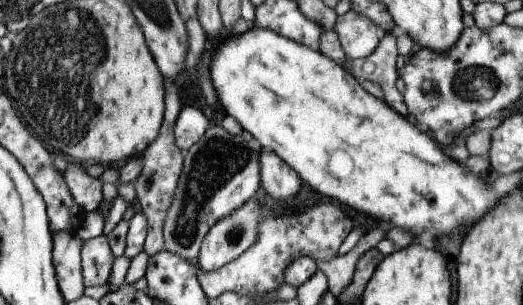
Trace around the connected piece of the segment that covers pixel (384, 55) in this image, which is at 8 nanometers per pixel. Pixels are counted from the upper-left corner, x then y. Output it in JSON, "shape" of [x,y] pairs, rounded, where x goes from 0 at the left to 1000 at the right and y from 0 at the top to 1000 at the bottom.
{"shape":[[[744,98],[723,134],[709,180],[681,197],[658,193],[656,226],[671,243],[686,272],[694,262],[725,279],[732,302],[732,331],[761,374],[782,390],[769,311],[753,282],[761,252],[755,226],[755,125],[763,102]]]}

